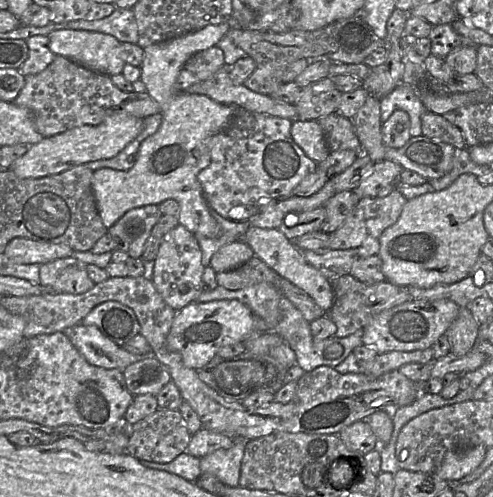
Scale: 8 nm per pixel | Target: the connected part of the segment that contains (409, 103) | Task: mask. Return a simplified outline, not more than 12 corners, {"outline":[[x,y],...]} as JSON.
{"outline":[[401,83],[379,101],[382,124],[395,110],[410,118],[411,137],[422,135],[427,110],[410,85]]}

